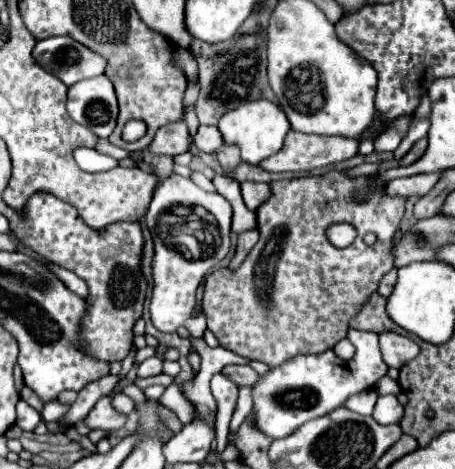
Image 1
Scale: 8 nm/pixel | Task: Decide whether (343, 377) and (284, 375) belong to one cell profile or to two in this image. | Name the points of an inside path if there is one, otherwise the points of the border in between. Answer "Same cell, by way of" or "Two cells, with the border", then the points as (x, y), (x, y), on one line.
Same cell, by way of (314, 375)

